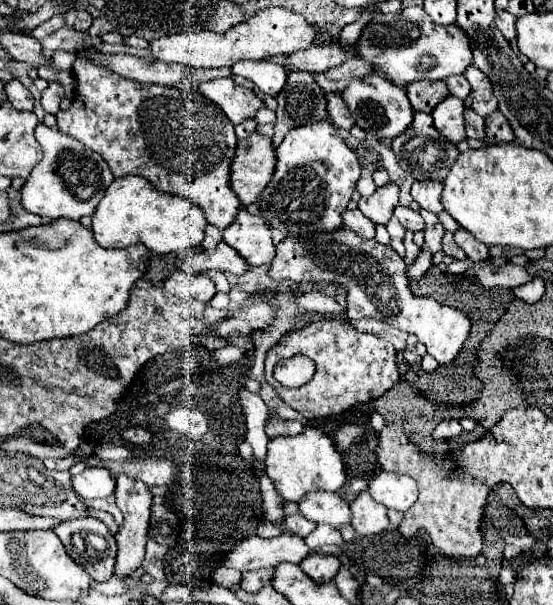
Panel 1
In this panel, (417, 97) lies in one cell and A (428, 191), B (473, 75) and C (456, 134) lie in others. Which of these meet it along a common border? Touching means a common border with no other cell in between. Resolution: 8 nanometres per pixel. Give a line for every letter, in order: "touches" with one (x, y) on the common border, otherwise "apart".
A: apart
B: apart
C: touches (438, 103)

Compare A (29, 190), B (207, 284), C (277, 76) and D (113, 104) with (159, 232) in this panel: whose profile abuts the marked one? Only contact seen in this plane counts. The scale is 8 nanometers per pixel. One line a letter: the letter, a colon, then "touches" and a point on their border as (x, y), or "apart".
A: touches (102, 197)
B: apart
C: apart
D: touches (166, 192)

